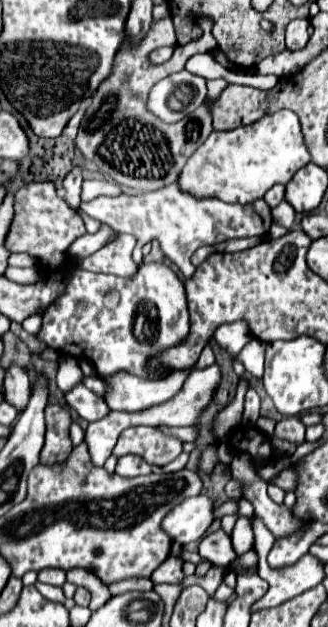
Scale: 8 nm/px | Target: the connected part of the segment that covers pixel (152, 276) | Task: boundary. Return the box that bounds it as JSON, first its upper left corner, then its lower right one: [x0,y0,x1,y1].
[37,261,189,379]

